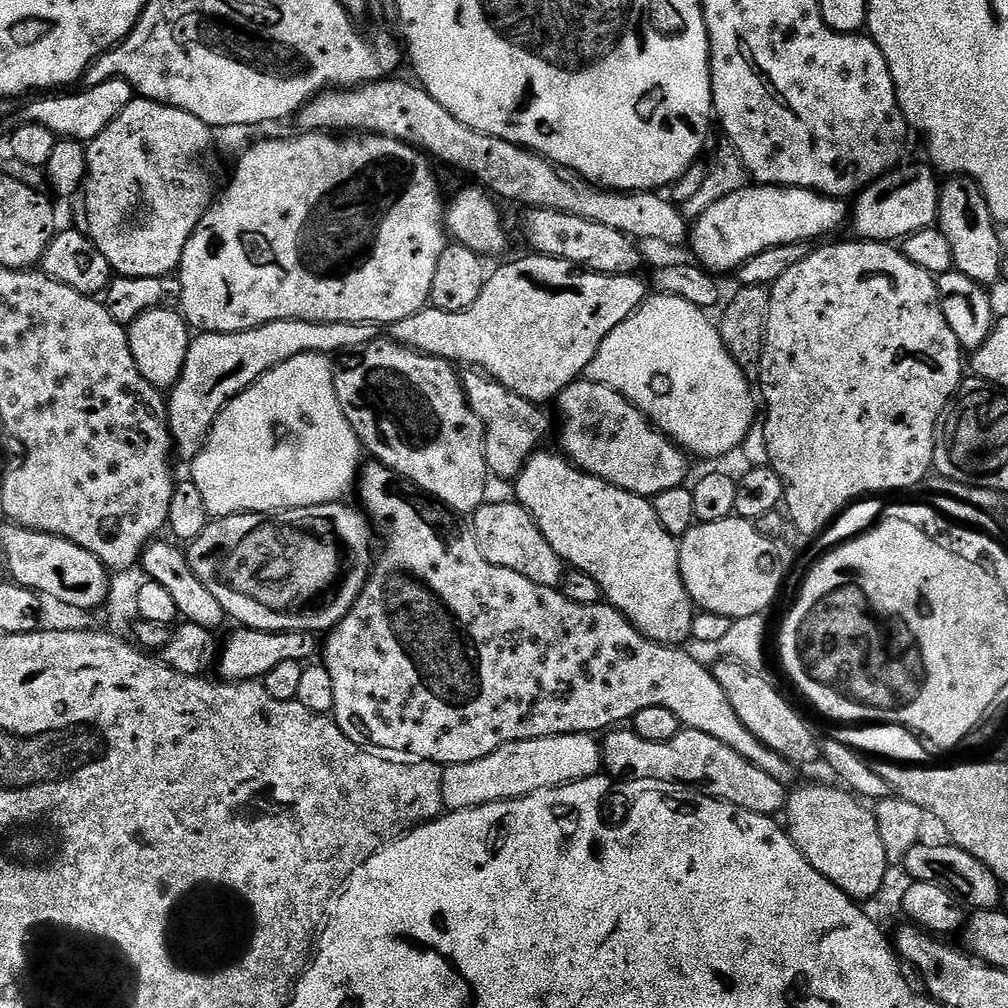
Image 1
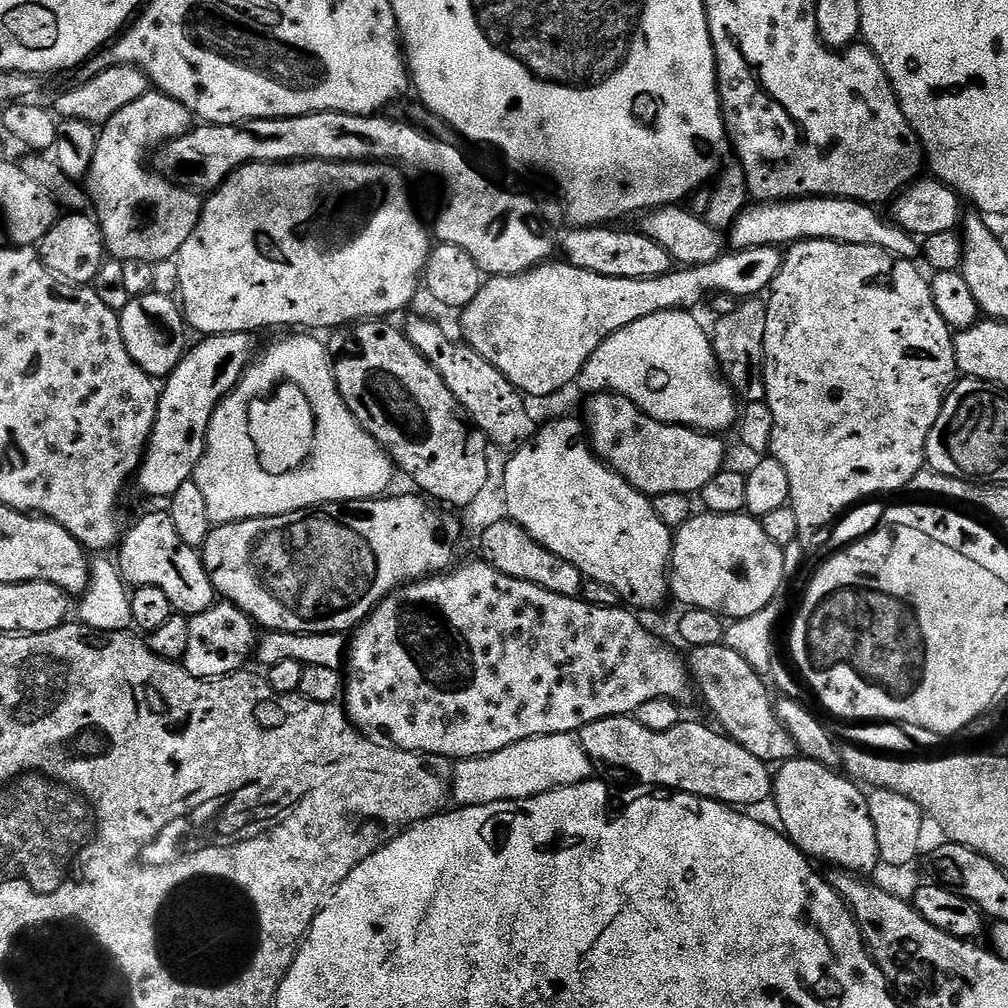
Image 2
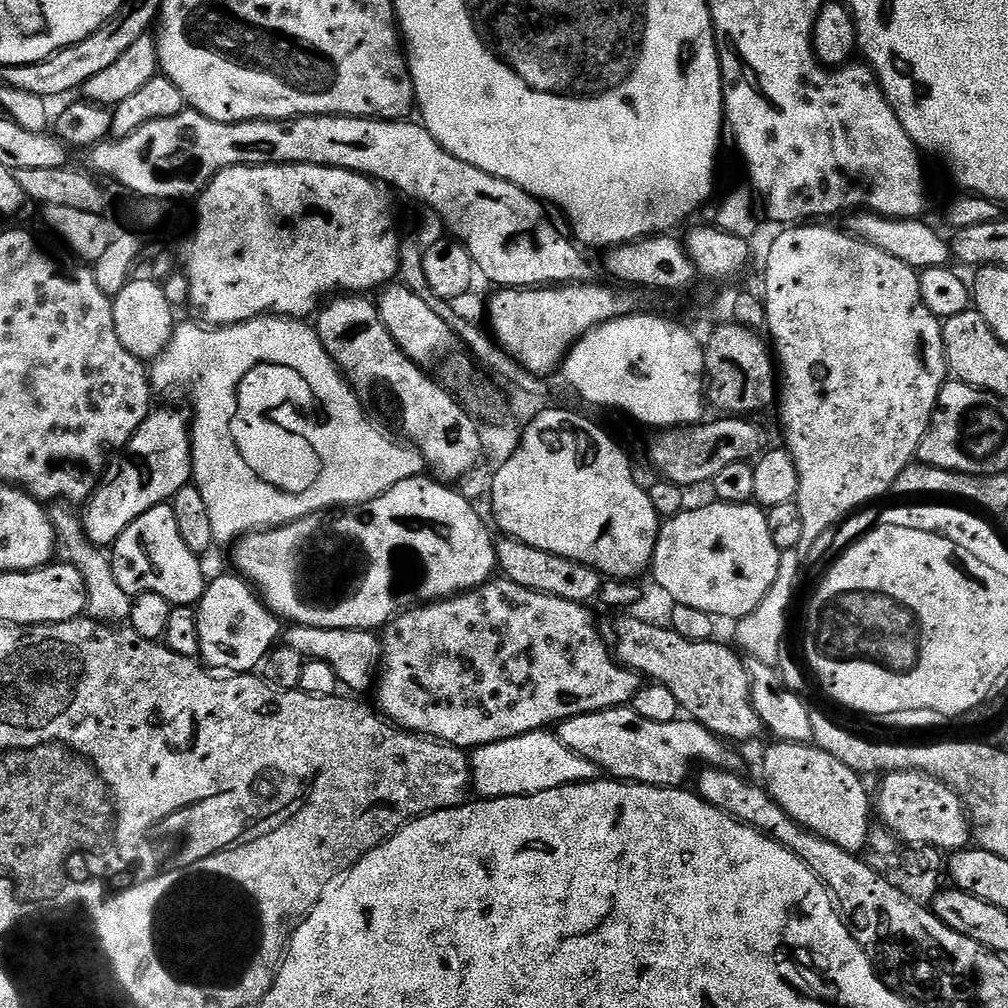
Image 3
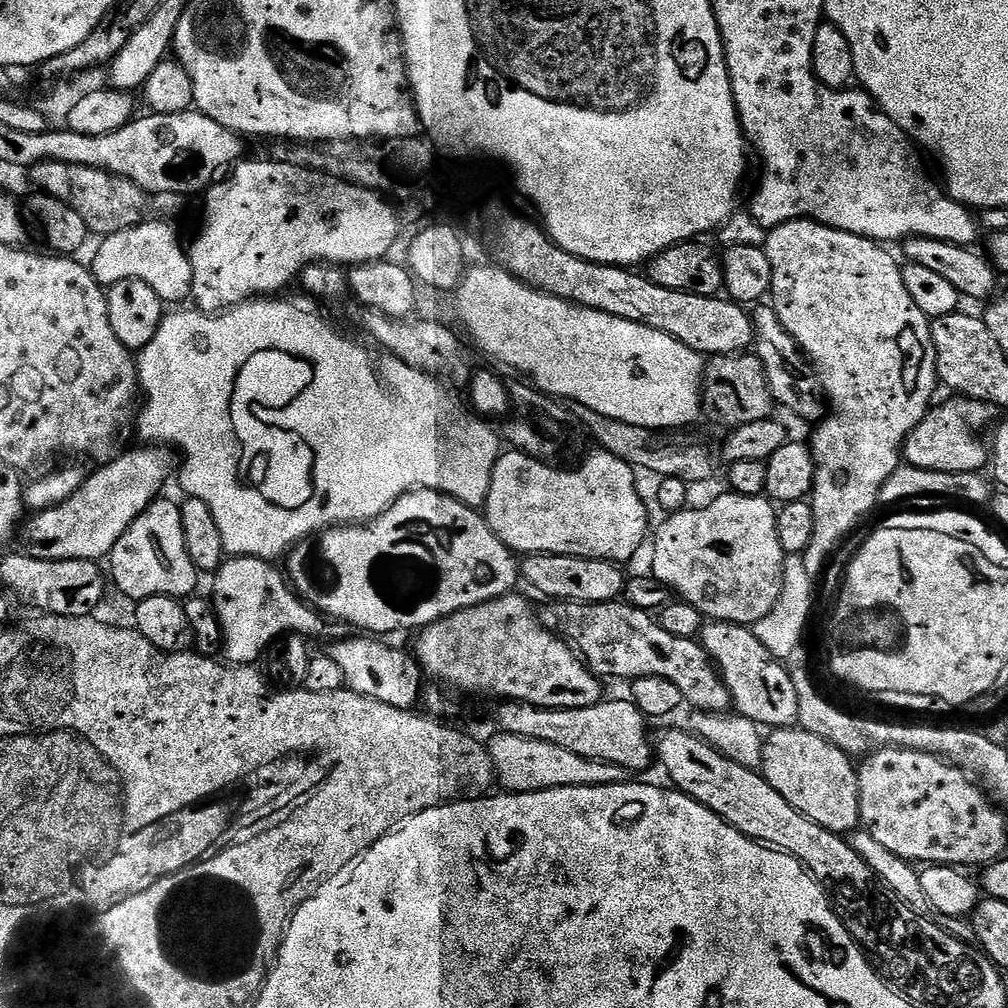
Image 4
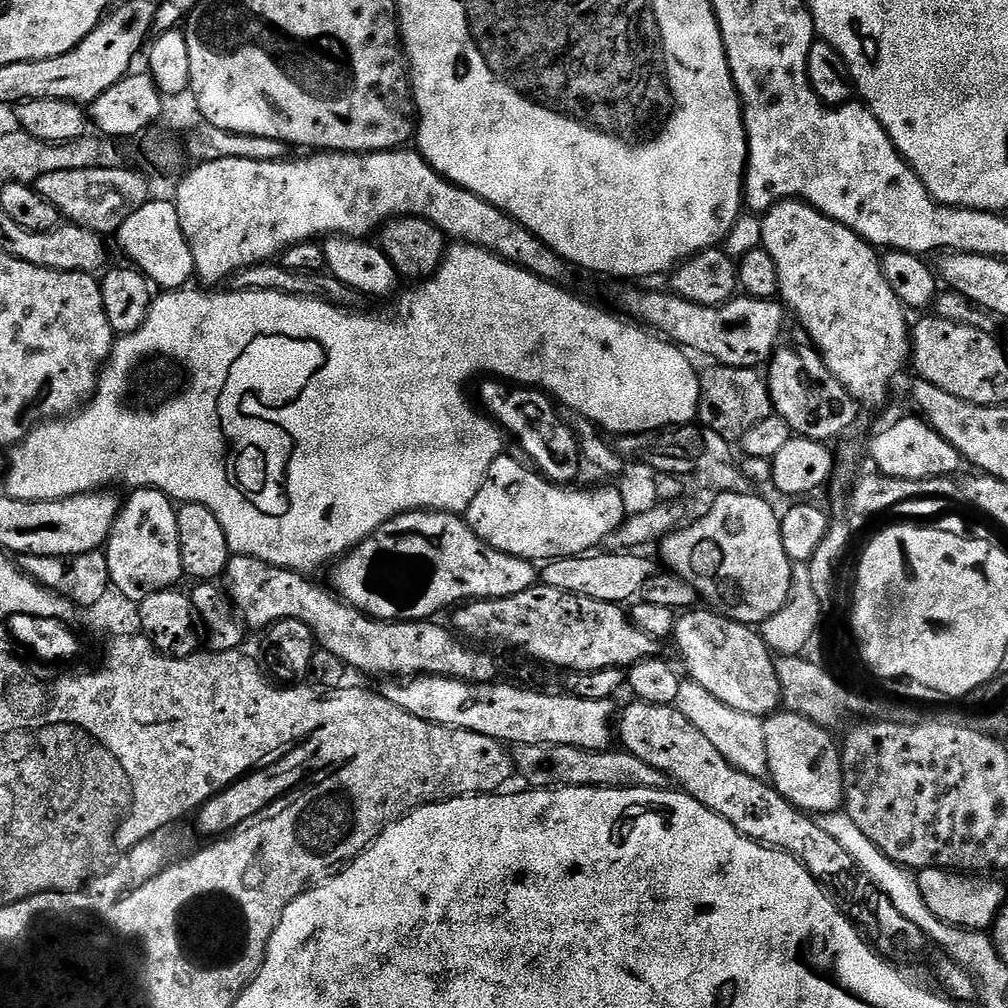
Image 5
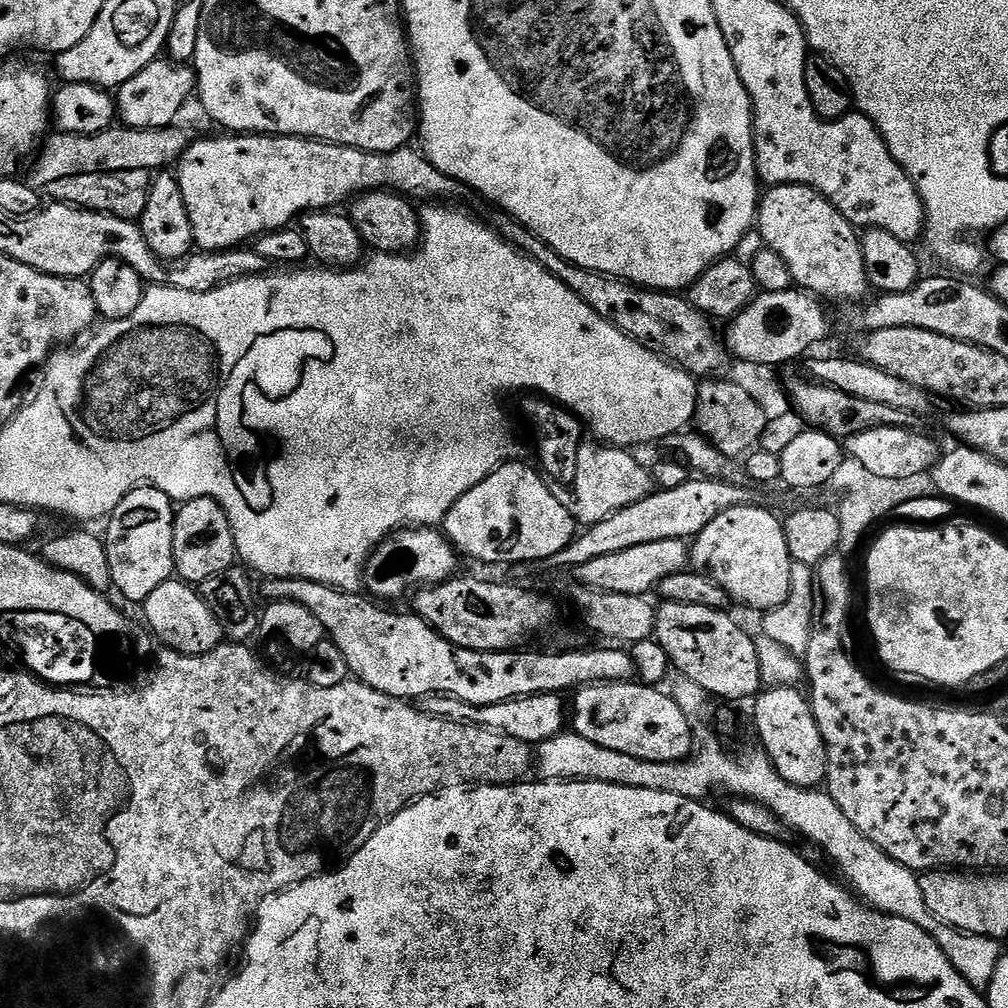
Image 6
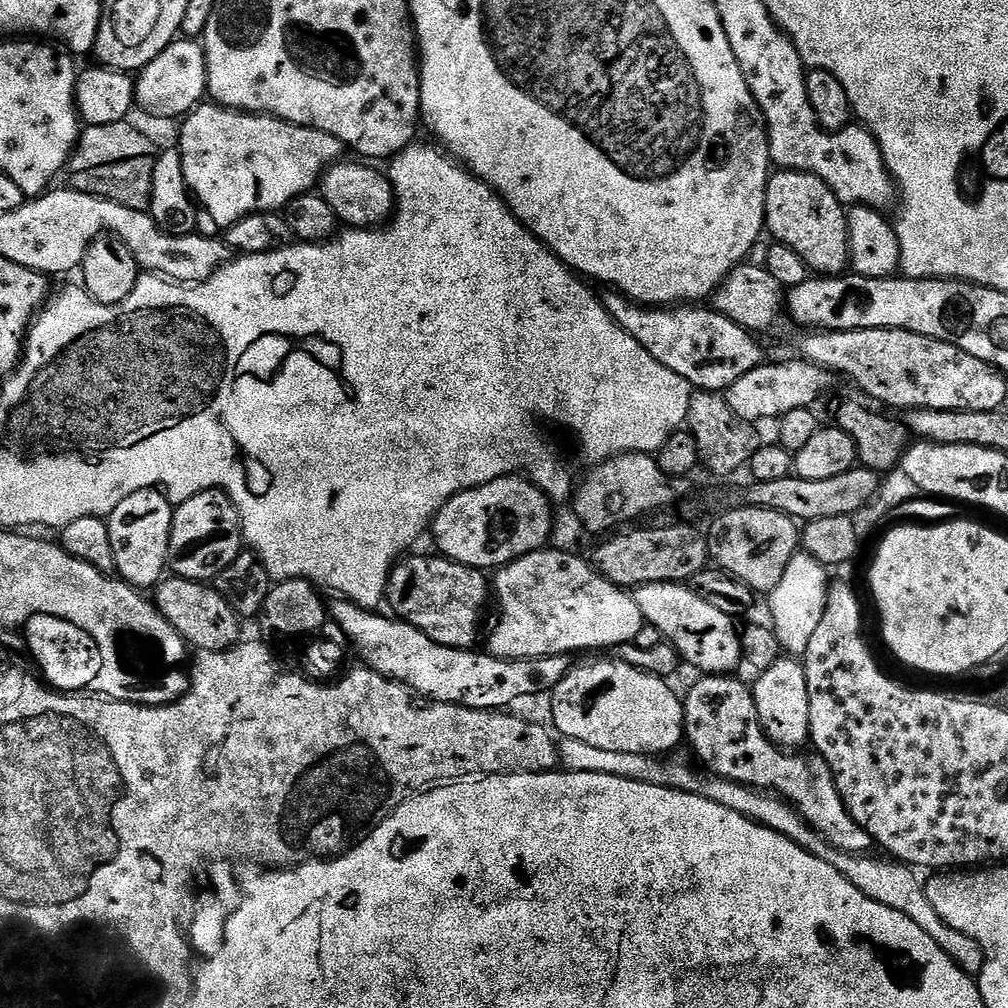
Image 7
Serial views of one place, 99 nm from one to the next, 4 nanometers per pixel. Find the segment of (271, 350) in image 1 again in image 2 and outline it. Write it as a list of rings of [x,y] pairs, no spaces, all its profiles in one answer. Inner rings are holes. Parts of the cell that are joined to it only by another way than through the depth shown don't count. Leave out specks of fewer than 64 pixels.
[[[246,332],[203,337],[199,341],[201,344],[193,348],[191,345],[185,351],[180,364],[163,381],[154,430],[140,461],[140,471],[134,477],[134,484],[146,495],[171,498],[182,482],[195,477],[200,459],[204,457],[212,415],[253,363],[252,340],[253,337]]]

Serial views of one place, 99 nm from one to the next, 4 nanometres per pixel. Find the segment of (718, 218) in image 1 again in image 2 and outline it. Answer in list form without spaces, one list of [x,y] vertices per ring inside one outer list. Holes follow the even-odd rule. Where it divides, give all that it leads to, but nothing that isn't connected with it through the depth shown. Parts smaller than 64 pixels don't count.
[[[809,196],[783,202],[756,202],[744,209],[731,224],[730,244],[733,249],[754,246],[788,246],[801,240],[833,240],[854,246],[874,246],[902,260],[915,261],[922,244],[917,237],[897,224],[884,220],[877,209],[860,200],[844,200],[841,196]]]

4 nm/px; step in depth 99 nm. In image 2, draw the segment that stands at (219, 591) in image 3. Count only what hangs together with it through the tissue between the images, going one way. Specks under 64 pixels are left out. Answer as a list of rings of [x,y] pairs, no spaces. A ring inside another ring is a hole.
[[[217,602],[211,608],[207,608],[202,614],[191,617],[188,621],[190,626],[190,642],[186,642],[186,654],[182,661],[184,669],[194,678],[203,680],[219,680],[222,676],[232,676],[234,673],[241,671],[248,659],[253,659],[254,653],[258,648],[258,628],[253,624],[246,613],[240,608],[227,602]]]

